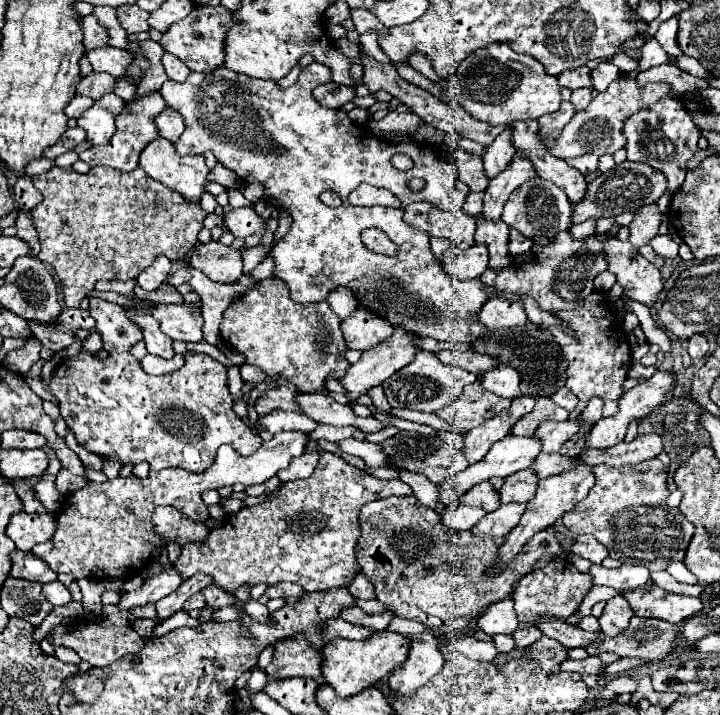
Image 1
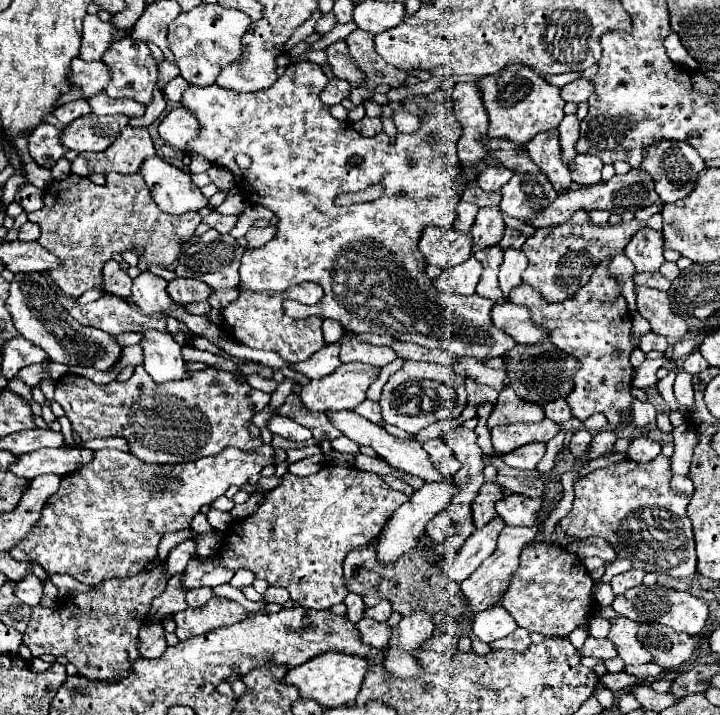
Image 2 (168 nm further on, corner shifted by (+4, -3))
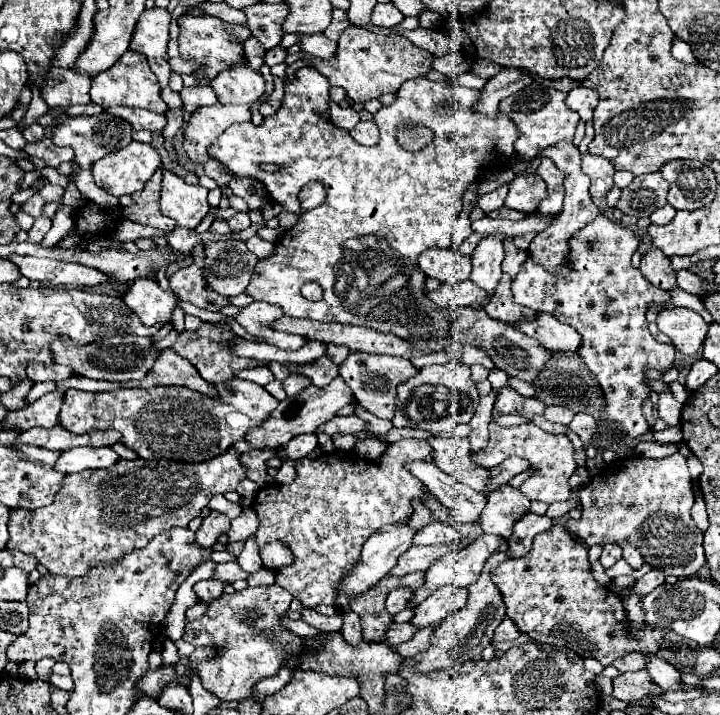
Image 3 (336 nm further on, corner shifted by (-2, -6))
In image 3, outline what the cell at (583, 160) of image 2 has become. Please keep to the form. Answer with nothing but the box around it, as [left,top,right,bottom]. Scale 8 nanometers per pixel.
[582,155,614,199]

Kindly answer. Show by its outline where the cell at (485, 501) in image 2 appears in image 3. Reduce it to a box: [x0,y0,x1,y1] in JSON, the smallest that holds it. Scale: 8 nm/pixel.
[480,485,530,539]

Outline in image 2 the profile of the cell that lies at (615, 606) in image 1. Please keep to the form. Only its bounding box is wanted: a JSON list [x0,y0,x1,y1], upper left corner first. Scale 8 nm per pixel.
[608,616,654,666]

